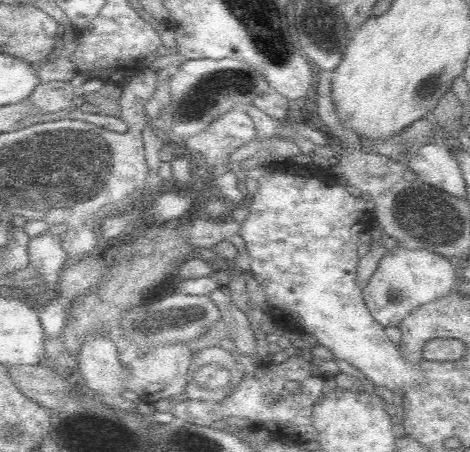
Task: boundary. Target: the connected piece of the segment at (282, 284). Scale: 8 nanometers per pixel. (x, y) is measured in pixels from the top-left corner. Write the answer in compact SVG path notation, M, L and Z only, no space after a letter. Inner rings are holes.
M260 162L256 168L244 172L244 178L252 178L260 184L258 192L248 196L246 200L246 220L240 226L240 236L246 242L246 252L250 260L250 272L256 276L254 284L266 286L266 302L268 312L282 334L290 332L308 332L316 336L316 342L320 346L326 346L332 350L334 358L346 360L354 368L358 368L372 384L388 388L398 398L406 396L410 388L424 384L424 374L418 366L408 362L400 350L398 344L390 342L384 334L384 326L374 320L370 314L360 284L356 284L356 266L358 260L358 248L362 246L362 240L358 238L362 232L372 230L374 218L370 216L368 202L362 200L360 194L350 190L344 182L326 186L322 180L306 174L302 168L282 168L270 166L266 162Z

